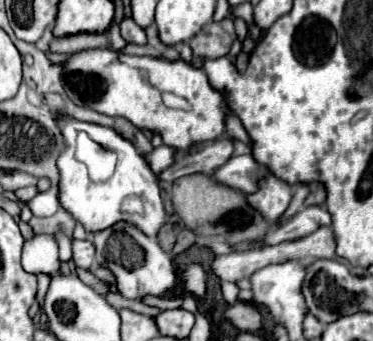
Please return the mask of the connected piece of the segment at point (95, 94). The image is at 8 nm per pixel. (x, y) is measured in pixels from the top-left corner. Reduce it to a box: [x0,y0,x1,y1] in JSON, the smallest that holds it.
[63,48,231,152]

